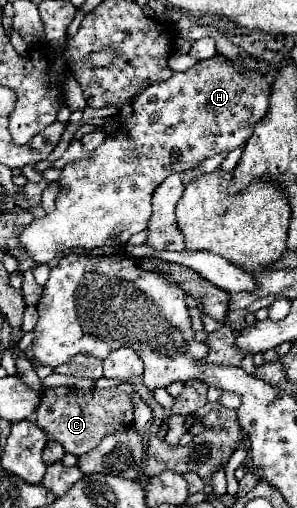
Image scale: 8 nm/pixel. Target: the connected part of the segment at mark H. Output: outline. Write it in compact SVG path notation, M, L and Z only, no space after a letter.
M220 54L210 60L198 62L186 72L176 72L170 80L148 86L148 90L144 90L144 94L140 94L140 98L132 102L134 114L116 134L108 136L106 142L98 146L90 158L72 162L62 170L56 210L46 214L44 218L36 218L22 230L22 234L18 236L20 248L34 260L34 264L48 264L58 254L58 250L78 246L84 250L92 250L126 244L132 234L146 230L152 214L150 196L162 180L166 180L174 172L194 168L208 156L224 150L234 150L252 136L254 124L268 110L270 86L270 78L256 78L256 82L240 78L240 72L234 70L232 62Z

